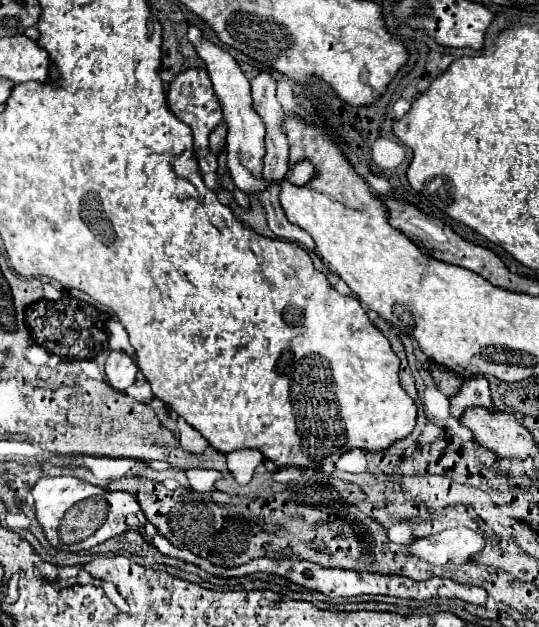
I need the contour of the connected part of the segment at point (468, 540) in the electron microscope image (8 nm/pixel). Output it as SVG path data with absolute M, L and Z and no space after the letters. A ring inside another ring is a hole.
M450 528L420 540L414 540L406 552L432 566L448 562L468 562L476 550L484 548L484 538L470 528Z

